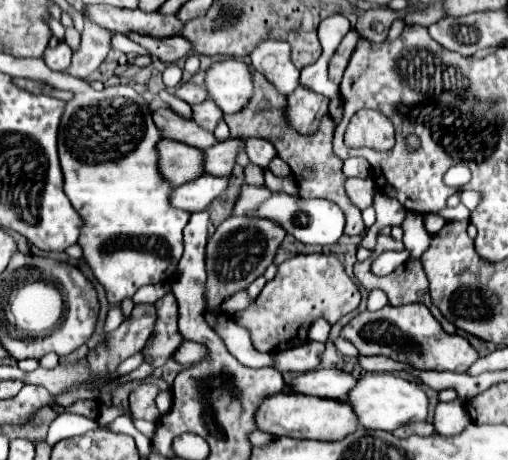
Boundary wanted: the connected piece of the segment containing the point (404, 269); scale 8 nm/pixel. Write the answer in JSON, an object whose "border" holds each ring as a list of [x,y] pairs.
{"border":[[[369,258],[365,262],[355,262],[355,266],[353,266],[353,272],[355,272],[357,280],[367,290],[375,290],[375,288],[383,290],[387,294],[389,304],[393,304],[393,306],[421,302],[435,314],[435,318],[441,322],[441,326],[443,326],[443,330],[447,334],[455,334],[457,332],[457,328],[447,318],[443,318],[443,314],[431,302],[427,276],[425,276],[425,270],[423,270],[419,260],[409,260],[407,264],[401,264],[389,276],[375,276],[371,272],[373,260],[375,258]]]}

